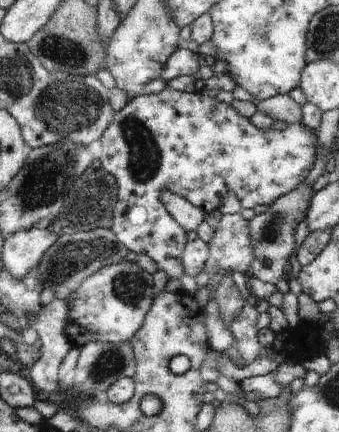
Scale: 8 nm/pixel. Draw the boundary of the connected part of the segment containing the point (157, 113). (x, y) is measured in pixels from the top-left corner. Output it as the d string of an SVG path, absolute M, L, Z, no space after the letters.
M165 87L157 94L136 96L132 98L122 110L116 113L111 127L107 129L107 133L104 133L104 136L100 140L102 153L99 159L102 161L103 167L105 167L111 175L116 177L119 189L119 201L114 211L113 225L110 228L113 230L113 233L117 235L117 239L119 239L128 250L134 251L138 255L147 253L147 255L157 263L159 269L166 273L167 278L179 279L179 277L183 277L183 275L186 274L185 269L183 269L183 263L181 263L181 256L183 256L183 252L186 251L189 239L187 239L185 229L183 229L183 227L175 221L175 218L169 211L167 211L165 203L161 201L161 193L163 193L163 191L172 191L179 195L179 197L187 199L187 201L190 201L193 205L203 208L209 213L221 207L221 201L223 201L223 197L225 197L229 191L235 193L243 209L253 209L256 205L269 207L273 201L277 201L279 197L283 197L285 193L291 193L291 191L305 179L307 173L309 173L315 158L316 136L314 132L315 131L309 131L309 128L305 129L305 126L301 123L287 124L285 129L280 130L271 128L266 130L259 129L259 127L253 125L253 121L249 121L249 118L243 117L233 105L219 101L219 99L215 99L215 97L211 97L211 95L202 95L201 91L195 91L195 89L192 92L182 92Z

